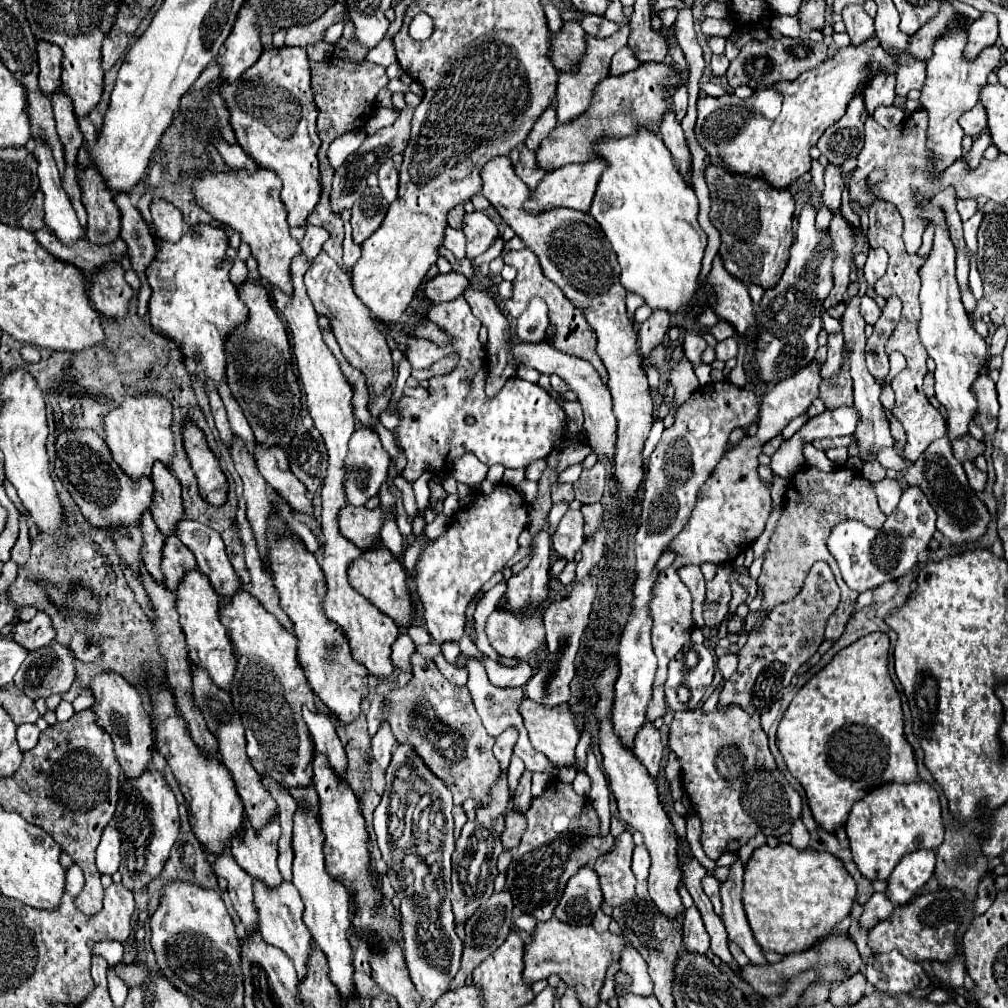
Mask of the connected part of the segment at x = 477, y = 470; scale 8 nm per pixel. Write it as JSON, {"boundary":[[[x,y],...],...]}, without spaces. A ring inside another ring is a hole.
{"boundary":[[[466,453],[451,468],[452,475],[457,482],[474,487],[481,484],[487,477],[489,467],[481,463],[473,453]]]}

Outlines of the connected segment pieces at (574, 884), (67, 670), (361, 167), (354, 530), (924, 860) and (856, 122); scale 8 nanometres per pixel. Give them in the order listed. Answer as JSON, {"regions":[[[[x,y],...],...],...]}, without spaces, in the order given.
{"regions":[[[[581,867],[565,887],[565,893],[555,907],[555,917],[569,925],[591,925],[603,903],[599,877],[591,867]]],[[[59,643],[31,651],[19,673],[15,685],[29,699],[47,699],[53,693],[63,695],[75,681],[75,665],[71,651]]],[[[405,107],[401,113],[399,113],[399,119],[391,125],[391,127],[385,127],[385,129],[379,129],[375,131],[373,135],[369,135],[361,147],[347,157],[347,161],[335,169],[335,175],[333,175],[333,185],[331,185],[331,195],[329,195],[329,201],[331,201],[331,209],[333,213],[341,215],[345,209],[351,209],[351,205],[359,199],[359,195],[363,193],[363,189],[367,187],[367,177],[369,173],[375,171],[379,159],[381,163],[389,157],[393,157],[395,153],[403,153],[405,147],[407,147],[407,141],[409,141],[409,133],[411,133],[411,117],[413,117],[413,109],[411,107]]],[[[349,505],[341,509],[337,521],[341,527],[341,535],[353,541],[353,545],[357,545],[361,551],[365,551],[377,541],[383,523],[383,511],[379,507],[369,511],[367,507]]],[[[917,851],[901,857],[901,865],[897,865],[893,877],[889,877],[887,881],[885,895],[893,905],[905,905],[933,877],[933,869],[935,869],[933,851]]],[[[857,95],[849,107],[839,125],[829,127],[819,143],[817,149],[831,165],[843,165],[849,157],[857,157],[863,145],[863,123],[867,119],[867,111],[863,107],[861,95]]]]}

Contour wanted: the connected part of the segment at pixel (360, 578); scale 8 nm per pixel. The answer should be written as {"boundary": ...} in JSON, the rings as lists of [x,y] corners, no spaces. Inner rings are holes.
{"boundary":[[[383,543],[373,545],[371,551],[365,551],[357,561],[349,565],[349,583],[353,585],[355,591],[359,591],[363,597],[367,597],[381,613],[389,615],[397,625],[409,625],[413,619],[413,605],[411,605],[411,595],[407,591],[407,575],[401,563],[385,549]]]}

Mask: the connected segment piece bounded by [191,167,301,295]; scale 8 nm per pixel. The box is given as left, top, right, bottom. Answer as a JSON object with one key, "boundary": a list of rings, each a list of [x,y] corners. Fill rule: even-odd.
{"boundary":[[[265,167],[255,171],[209,171],[195,175],[191,183],[191,193],[195,203],[211,213],[221,223],[229,225],[241,235],[241,241],[251,247],[251,255],[257,259],[259,275],[265,277],[271,285],[279,287],[283,293],[293,295],[293,285],[289,279],[289,265],[293,257],[301,255],[297,239],[291,237],[287,225],[287,211],[279,199],[281,181],[279,177]]]}

